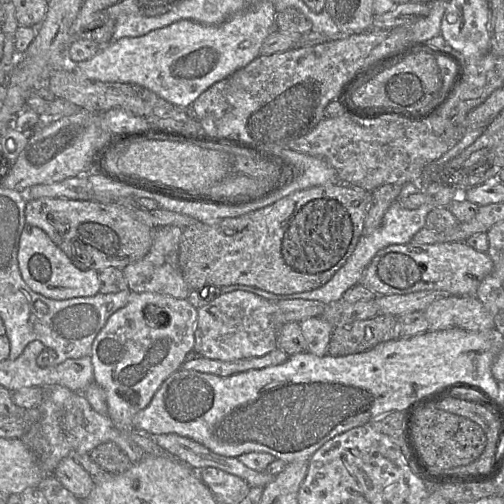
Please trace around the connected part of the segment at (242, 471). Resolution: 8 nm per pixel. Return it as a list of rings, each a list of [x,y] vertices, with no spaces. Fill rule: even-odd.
[[[177,434],[149,436],[168,455],[177,458],[196,471],[201,471],[206,467],[218,468],[243,479],[250,487],[262,488],[266,487],[275,477],[266,471],[252,470],[235,457],[216,454],[203,445]]]

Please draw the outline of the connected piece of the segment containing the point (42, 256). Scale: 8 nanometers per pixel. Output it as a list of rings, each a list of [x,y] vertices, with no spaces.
[[[26,224],[18,248],[18,265],[25,283],[36,293],[54,300],[90,297],[99,293],[98,271],[81,270],[40,228]]]

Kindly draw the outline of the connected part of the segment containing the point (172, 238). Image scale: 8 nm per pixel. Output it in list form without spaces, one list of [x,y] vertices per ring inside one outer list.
[[[172,225],[154,228],[153,243],[149,252],[142,259],[122,269],[129,290],[135,293],[161,293],[177,299],[188,298],[191,288],[184,280],[179,265],[179,246],[182,230],[178,226]]]

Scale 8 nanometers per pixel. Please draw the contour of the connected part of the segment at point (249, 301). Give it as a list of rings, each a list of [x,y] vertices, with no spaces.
[[[245,291],[222,294],[197,311],[194,350],[219,361],[261,357],[279,349],[278,335],[287,322],[274,302]]]

